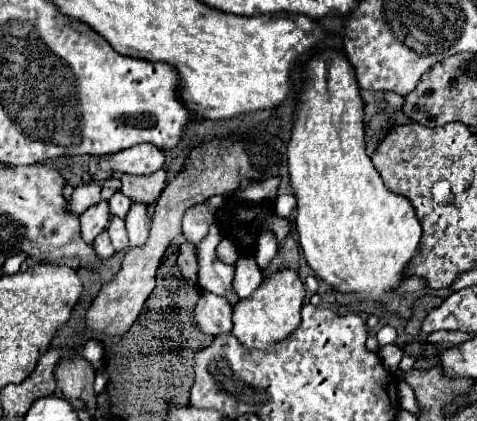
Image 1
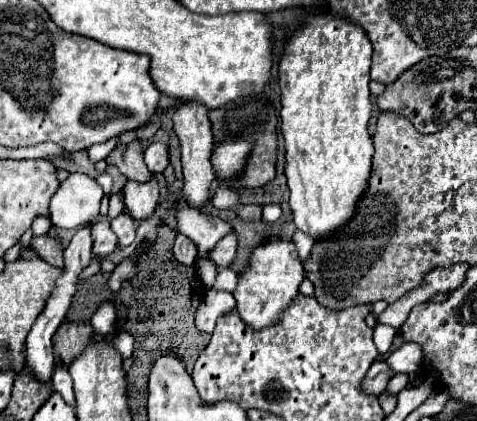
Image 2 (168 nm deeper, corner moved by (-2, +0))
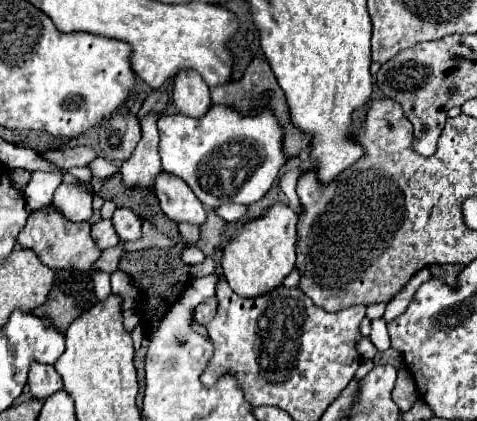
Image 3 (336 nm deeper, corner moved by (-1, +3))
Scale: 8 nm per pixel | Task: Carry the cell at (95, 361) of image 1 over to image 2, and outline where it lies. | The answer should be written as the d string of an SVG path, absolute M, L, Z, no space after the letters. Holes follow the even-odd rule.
M103 301L101 307L95 311L95 315L91 319L91 325L101 335L109 335L113 331L113 327L115 327L115 317L117 317L115 305L109 303L109 301Z

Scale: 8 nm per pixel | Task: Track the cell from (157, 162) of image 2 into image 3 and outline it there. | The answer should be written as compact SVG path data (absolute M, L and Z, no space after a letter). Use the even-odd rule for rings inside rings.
M214 106L200 120L172 114L158 120L162 168L186 180L198 200L210 210L222 204L252 204L260 200L284 164L280 156L280 124L272 112L240 116L228 106Z

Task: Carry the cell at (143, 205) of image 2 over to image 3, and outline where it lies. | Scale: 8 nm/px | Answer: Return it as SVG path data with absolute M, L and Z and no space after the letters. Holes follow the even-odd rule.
M148 114L142 124L142 140L138 142L130 160L120 166L120 176L124 186L128 188L152 188L156 176L162 172L160 156L158 156L158 116Z

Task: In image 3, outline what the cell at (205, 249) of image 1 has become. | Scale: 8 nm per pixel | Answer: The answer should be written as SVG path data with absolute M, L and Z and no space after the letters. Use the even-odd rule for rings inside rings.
M162 172L154 182L156 196L160 200L162 212L174 222L188 222L202 226L206 222L206 208L200 204L192 188L178 176Z

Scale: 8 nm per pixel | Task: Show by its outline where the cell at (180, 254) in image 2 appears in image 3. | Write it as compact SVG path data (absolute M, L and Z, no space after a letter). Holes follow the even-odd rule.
M182 222L182 224L178 226L178 230L180 230L180 236L184 238L186 246L194 246L194 244L198 242L198 238L200 238L200 228L198 228L198 226L192 226L192 224Z

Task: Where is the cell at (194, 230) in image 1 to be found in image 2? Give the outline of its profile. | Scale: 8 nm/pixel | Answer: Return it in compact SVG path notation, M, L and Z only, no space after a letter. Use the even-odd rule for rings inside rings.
M181 103L179 109L173 113L173 129L179 135L181 141L181 163L183 163L183 175L185 175L185 185L183 185L183 197L189 203L189 207L203 209L209 203L211 197L211 181L213 177L213 167L211 167L211 149L213 149L213 133L211 133L211 123L209 123L209 109L199 107L199 103Z

